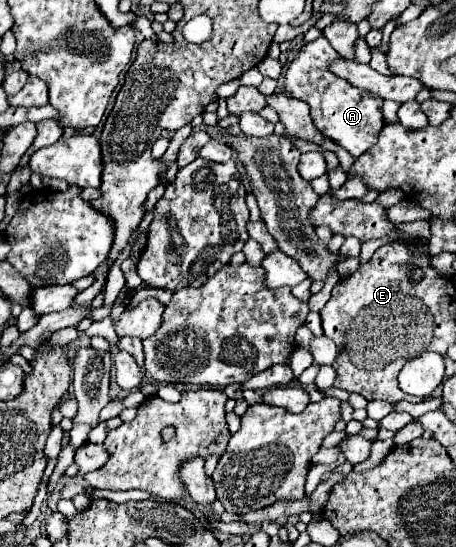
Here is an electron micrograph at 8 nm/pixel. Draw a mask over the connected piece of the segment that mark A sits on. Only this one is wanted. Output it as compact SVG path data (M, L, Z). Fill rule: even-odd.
M324 36L310 44L304 44L290 68L286 70L286 92L298 100L304 100L310 106L310 116L316 128L328 140L332 140L334 144L348 150L354 158L358 158L378 140L378 132L384 124L382 98L376 98L370 92L362 92L350 82L334 76L328 70L328 64L336 58L340 58L338 52L330 46L330 42Z

